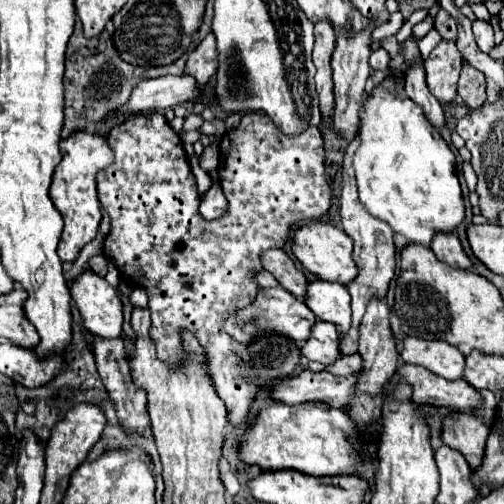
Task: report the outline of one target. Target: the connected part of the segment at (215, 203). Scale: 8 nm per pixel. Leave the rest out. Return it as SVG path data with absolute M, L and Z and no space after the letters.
M214 186L210 192L206 192L206 194L202 196L202 204L200 204L202 218L208 218L208 220L222 218L226 210L228 210L226 196L224 196L222 190L218 190L216 186Z

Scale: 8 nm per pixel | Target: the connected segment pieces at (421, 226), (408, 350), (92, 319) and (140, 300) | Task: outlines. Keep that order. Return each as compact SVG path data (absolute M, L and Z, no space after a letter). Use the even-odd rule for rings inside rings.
M422 62L406 70L404 92L390 94L382 86L374 86L370 92L364 92L358 128L360 148L354 154L354 170L360 202L366 210L390 224L394 232L406 236L408 242L428 246L434 234L454 232L464 220L464 200L454 168L456 158L440 132L434 130L434 126L442 128L446 120L440 102L426 86Z
M414 336L404 338L402 362L424 366L446 380L458 380L464 372L464 354L458 348L446 342L422 340Z
M84 270L72 282L72 300L76 302L84 328L100 338L120 338L122 336L122 302L104 278L92 270Z
M142 287L135 288L129 296L131 304L135 307L147 307L148 305L148 296L147 292Z

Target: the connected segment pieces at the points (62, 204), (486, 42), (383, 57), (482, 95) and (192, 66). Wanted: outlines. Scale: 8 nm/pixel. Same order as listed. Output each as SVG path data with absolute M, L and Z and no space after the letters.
M74 132L68 140L60 142L62 160L54 170L50 184L50 198L64 218L64 232L58 244L58 256L62 262L74 262L90 240L94 240L100 226L100 200L96 194L96 174L112 164L114 154L106 138L86 132Z
M474 20L474 36L476 36L476 44L482 52L488 54L494 48L494 32L488 22Z
M384 48L372 52L372 56L370 56L370 66L374 70L388 70L388 62L390 62L390 56L388 56L388 52Z
M462 66L462 74L458 80L458 96L464 100L466 108L478 108L486 102L486 80L484 74L478 72L474 66Z
M208 34L200 42L200 46L188 54L184 74L194 76L200 86L208 84L212 80L212 76L216 74L216 66L218 66L216 64L216 56L218 56L216 38L214 38L214 34Z

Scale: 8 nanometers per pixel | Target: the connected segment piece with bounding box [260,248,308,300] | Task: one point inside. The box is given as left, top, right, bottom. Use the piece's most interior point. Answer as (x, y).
(277, 262)

